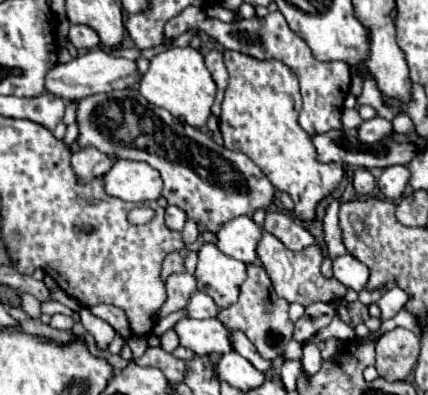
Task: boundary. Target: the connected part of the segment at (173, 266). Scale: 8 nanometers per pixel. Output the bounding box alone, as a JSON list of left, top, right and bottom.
[161,252,187,282]

